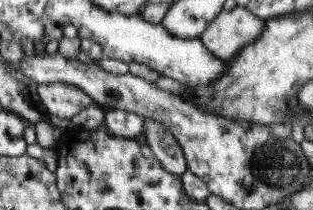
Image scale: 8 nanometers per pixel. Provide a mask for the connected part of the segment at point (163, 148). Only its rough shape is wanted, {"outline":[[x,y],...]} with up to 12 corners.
{"outline":[[145,119],[146,143],[167,172],[183,176],[188,161],[175,135]]}

